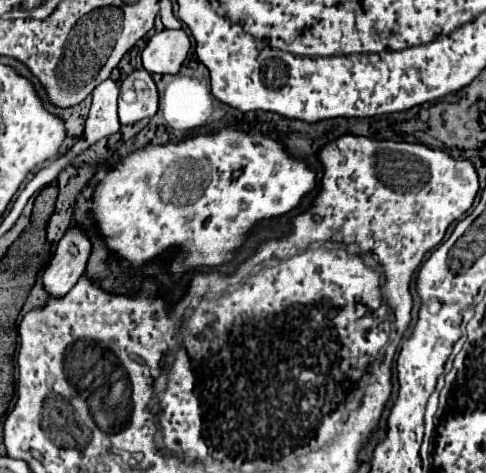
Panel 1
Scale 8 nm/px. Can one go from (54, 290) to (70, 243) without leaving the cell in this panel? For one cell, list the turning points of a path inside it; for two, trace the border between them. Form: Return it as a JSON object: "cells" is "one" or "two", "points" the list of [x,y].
{"cells":"one","points":[[62,264]]}

